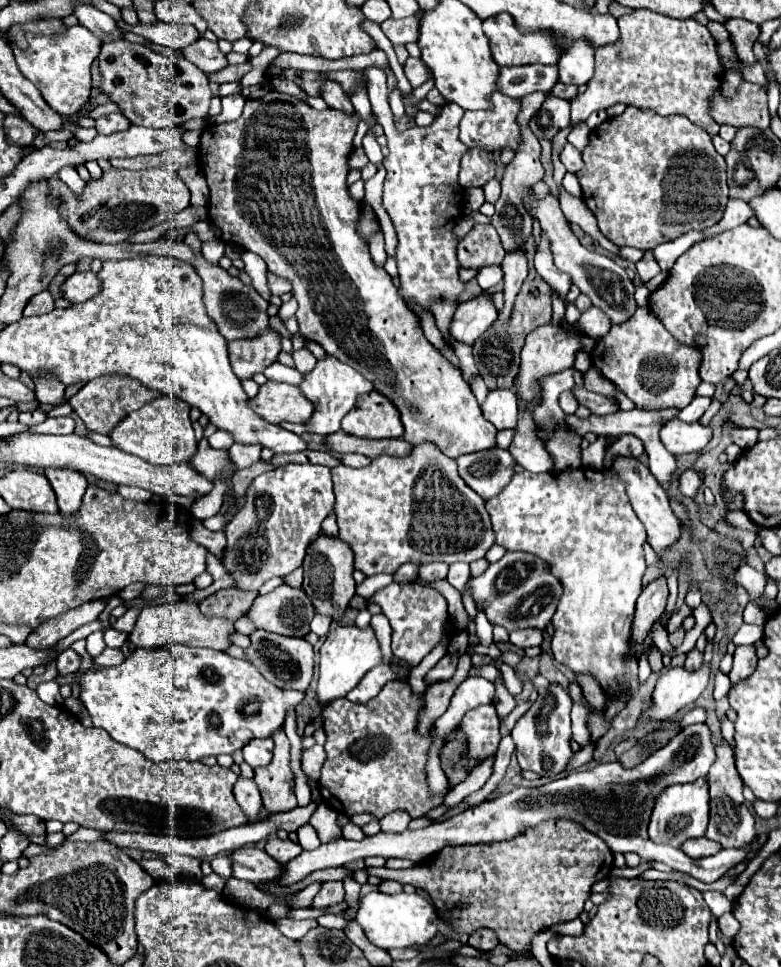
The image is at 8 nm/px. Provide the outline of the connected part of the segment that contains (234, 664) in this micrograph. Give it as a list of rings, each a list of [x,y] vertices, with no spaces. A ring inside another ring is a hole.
[[[170,644],[164,648],[138,648],[122,664],[110,668],[88,668],[82,674],[54,678],[58,684],[78,684],[92,724],[106,730],[116,742],[142,752],[152,762],[200,760],[204,756],[232,754],[252,738],[270,738],[284,726],[288,708],[296,708],[304,692],[272,686],[246,660],[232,658],[220,650]]]

